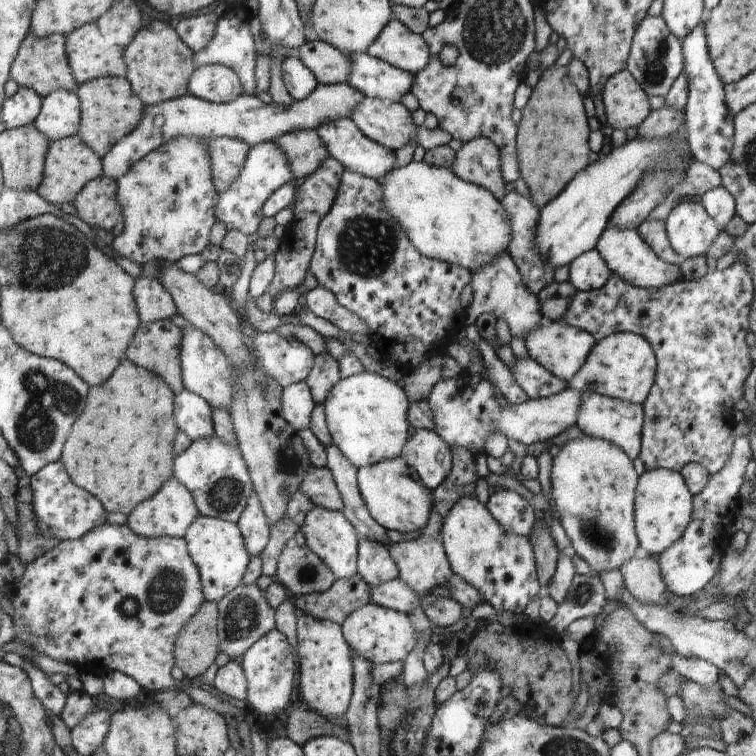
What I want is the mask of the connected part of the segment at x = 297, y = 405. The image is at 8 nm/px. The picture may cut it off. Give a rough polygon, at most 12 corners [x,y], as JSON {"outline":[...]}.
{"outline":[[306,380],[282,390],[283,414],[308,429],[315,399]]}

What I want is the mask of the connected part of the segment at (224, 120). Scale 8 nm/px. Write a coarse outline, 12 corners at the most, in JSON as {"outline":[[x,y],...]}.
{"outline":[[319,83],[283,107],[244,94],[188,94],[146,105],[104,157],[117,181],[177,136],[234,137],[254,147],[352,118],[365,97]]}

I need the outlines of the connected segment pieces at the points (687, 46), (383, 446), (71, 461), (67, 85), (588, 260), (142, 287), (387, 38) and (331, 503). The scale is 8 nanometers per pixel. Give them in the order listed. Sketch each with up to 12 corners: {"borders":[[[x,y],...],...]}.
{"borders":[[[704,22],[682,40],[690,84],[689,152],[722,168],[733,114],[707,49]],[[364,371],[323,402],[333,444],[357,469],[401,457],[410,399]],[[124,359],[60,462],[108,513],[172,476],[175,398]],[[58,33],[20,45],[11,74],[41,97],[79,89]],[[595,248],[569,264],[578,291],[602,289],[611,267]],[[136,278],[142,323],[170,320],[178,312],[158,278]],[[396,18],[367,53],[413,75],[432,58]],[[310,466],[299,491],[316,507],[343,510],[334,475]]]}

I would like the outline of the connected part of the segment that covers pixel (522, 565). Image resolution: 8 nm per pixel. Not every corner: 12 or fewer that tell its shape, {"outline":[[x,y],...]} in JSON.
{"outline":[[460,497],[444,519],[454,575],[497,611],[539,595],[535,544]]}

